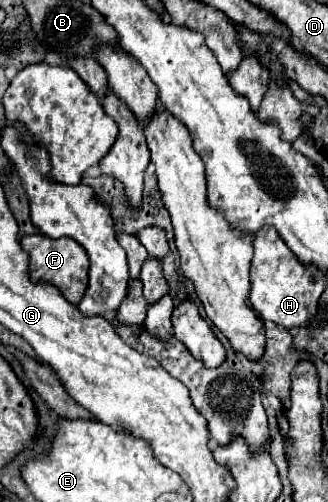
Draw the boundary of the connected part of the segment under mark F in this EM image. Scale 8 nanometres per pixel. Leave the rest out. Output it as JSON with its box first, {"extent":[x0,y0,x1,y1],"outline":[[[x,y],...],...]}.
{"extent":[21,235,89,305],"outline":[[[27,235],[21,239],[21,247],[23,251],[29,253],[29,275],[33,281],[45,281],[45,283],[51,283],[55,285],[61,295],[77,305],[87,289],[87,273],[89,273],[89,259],[87,259],[87,253],[85,249],[73,241],[73,239],[67,239],[67,237],[61,237],[61,239],[51,239],[51,237],[45,237],[45,235]]]}

